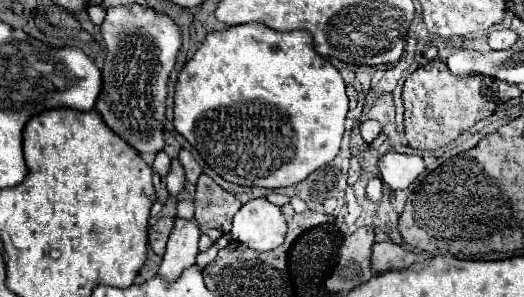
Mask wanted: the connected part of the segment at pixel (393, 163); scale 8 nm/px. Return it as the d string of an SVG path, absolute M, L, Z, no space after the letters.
M388 151L378 159L378 175L392 189L406 189L424 171L424 161L418 155Z

